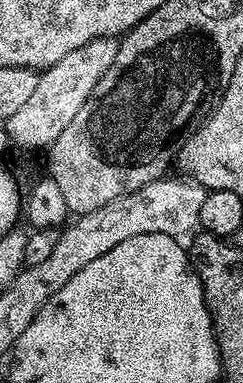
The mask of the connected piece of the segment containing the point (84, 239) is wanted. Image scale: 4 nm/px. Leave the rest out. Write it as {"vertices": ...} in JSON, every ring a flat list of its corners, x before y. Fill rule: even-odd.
{"vertices":[[190,178,171,179,154,180,141,186,141,190,133,190,133,194,105,202,101,210,75,216,60,231,53,254,49,254,45,262,37,262,37,266,23,270,27,290,48,300,53,294,57,294,57,290,61,290,61,286,65,286,65,282,69,282,69,278,73,278,73,274,77,274,77,270,85,270,85,266,89,266,93,258,101,258,101,254,113,250,113,246,125,242,125,238,137,238,137,234,165,234,183,238,183,235,186,237,194,233,199,228,201,205,205,202,208,189]]}

